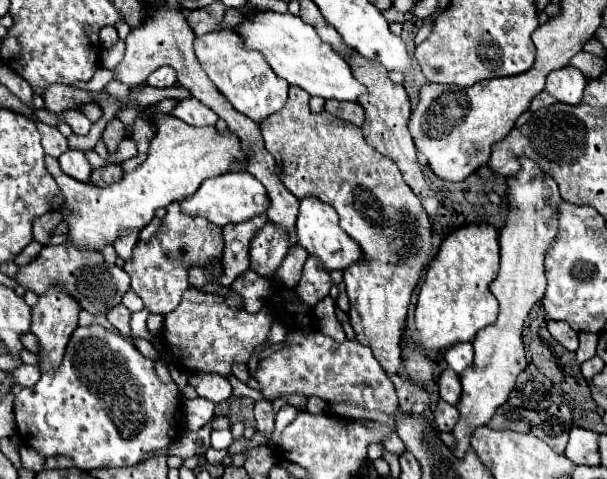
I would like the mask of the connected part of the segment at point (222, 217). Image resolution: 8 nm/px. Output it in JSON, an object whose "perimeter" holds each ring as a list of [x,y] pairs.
{"perimeter":[[[243,170],[243,172],[229,172],[205,180],[191,198],[185,198],[181,202],[181,208],[185,214],[205,216],[209,222],[217,226],[225,226],[229,222],[243,222],[265,214],[265,210],[269,208],[269,196],[265,186],[257,178],[247,170]]]}

